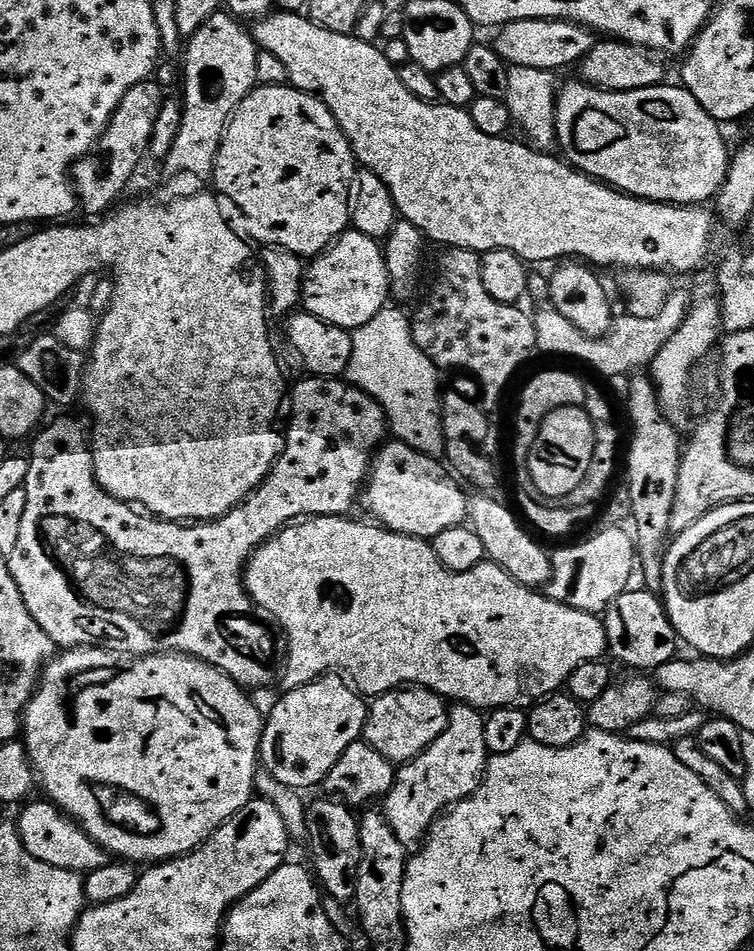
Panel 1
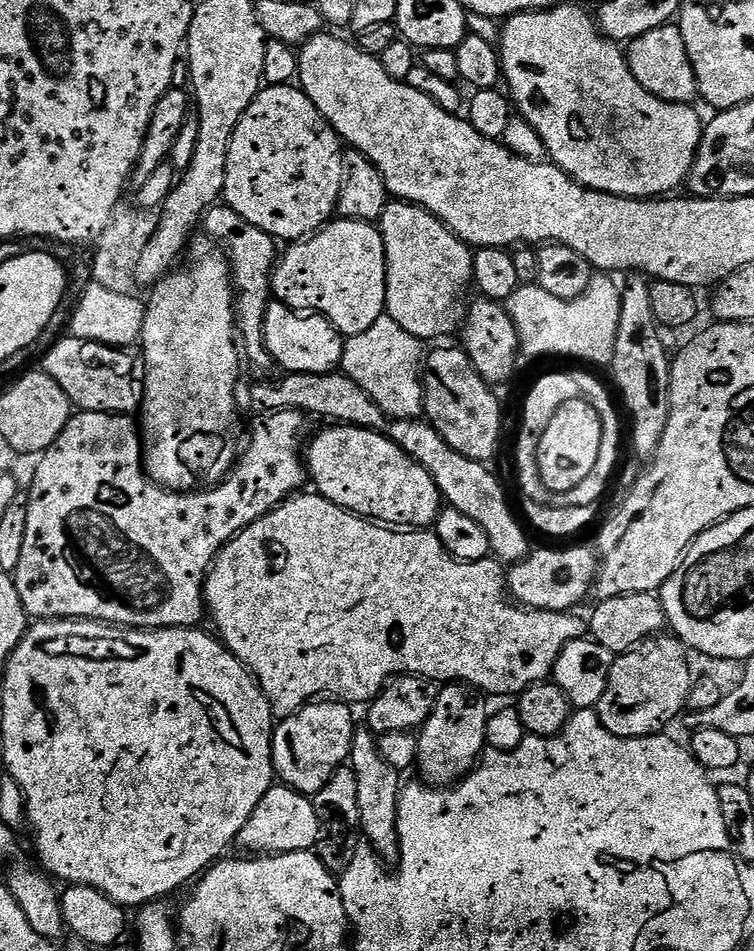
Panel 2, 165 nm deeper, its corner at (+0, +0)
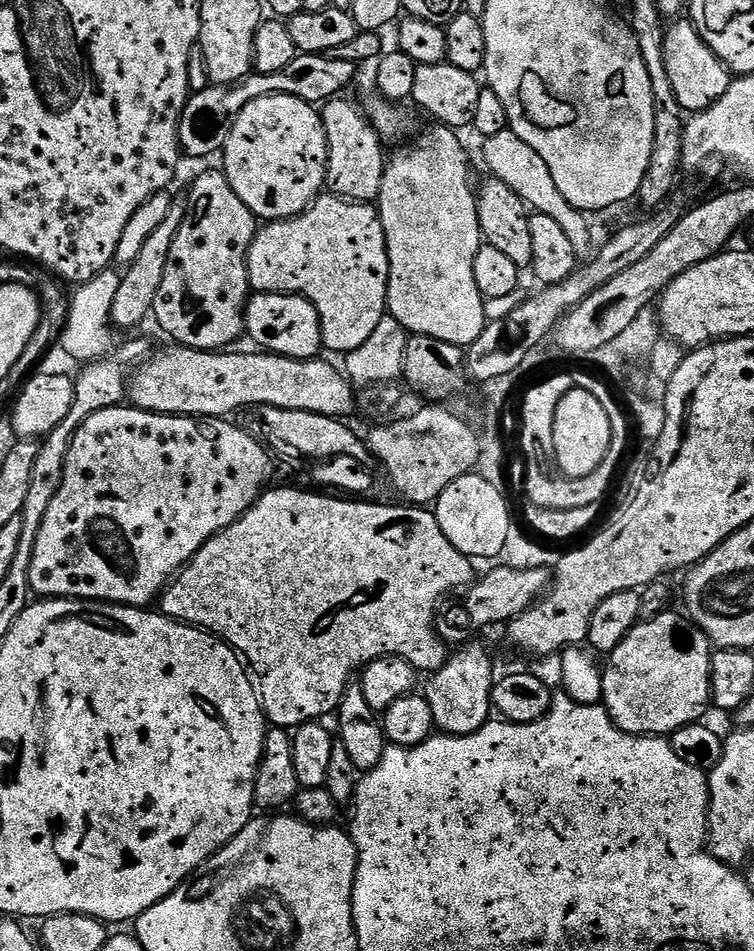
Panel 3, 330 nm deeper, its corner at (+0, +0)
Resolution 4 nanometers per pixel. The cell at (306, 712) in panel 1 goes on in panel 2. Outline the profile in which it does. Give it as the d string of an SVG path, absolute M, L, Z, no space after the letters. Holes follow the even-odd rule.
M309 702L298 709L293 716L285 716L275 725L272 733L272 767L275 775L280 776L287 787L296 792L315 794L330 782L337 768L347 761L348 752L352 749L353 709L343 702Z

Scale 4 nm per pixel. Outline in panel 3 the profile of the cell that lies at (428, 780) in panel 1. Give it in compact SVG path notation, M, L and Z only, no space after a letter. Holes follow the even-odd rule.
M472 643L457 647L447 662L427 677L428 685L422 688L422 695L430 702L430 711L434 713L436 728L446 736L474 734L488 723L494 712L492 660L482 645Z

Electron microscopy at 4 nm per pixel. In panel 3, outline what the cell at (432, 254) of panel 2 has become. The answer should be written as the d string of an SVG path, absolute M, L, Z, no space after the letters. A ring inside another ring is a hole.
M431 126L432 128L428 128L424 133L421 134L420 137L417 138L413 144L405 143L403 146L405 148L400 148L396 153L391 153L390 159L387 161L386 167L384 169L384 177L382 178L382 190L380 191L380 199L378 201L378 211L380 213L380 221L382 222L382 230L386 234L386 246L388 247L388 261L390 262L390 278L388 279L388 312L395 318L396 321L408 333L414 336L429 336L430 338L438 338L438 342L450 342L454 346L458 346L459 348L467 349L474 342L474 338L478 338L478 334L482 334L482 330L484 329L484 325L488 323L486 318L486 314L483 313L483 306L485 298L483 294L478 290L478 282L474 282L474 258L478 258L478 250L480 249L480 245L482 243L482 237L480 234L480 223L478 222L478 210L476 209L476 192L474 191L474 184L472 188L472 184L468 181L468 156L464 153L464 148L460 145L460 140L455 131L451 128L446 128L443 126Z

